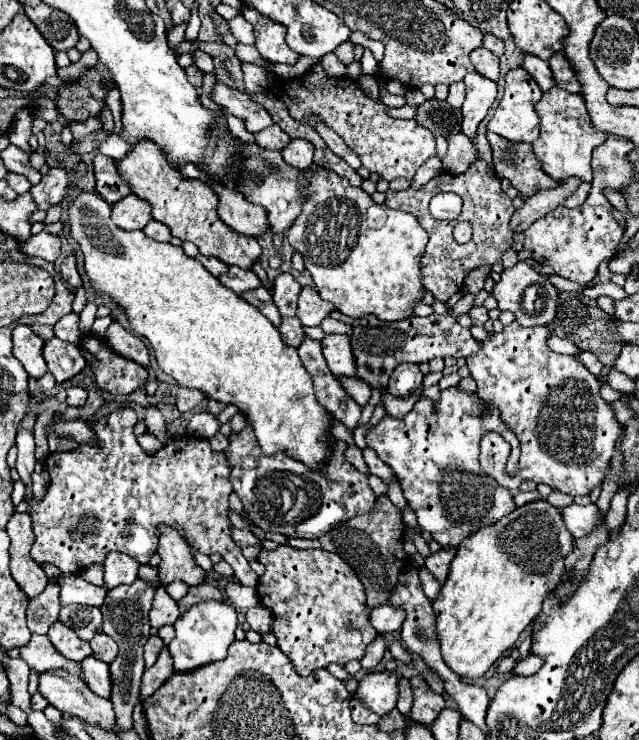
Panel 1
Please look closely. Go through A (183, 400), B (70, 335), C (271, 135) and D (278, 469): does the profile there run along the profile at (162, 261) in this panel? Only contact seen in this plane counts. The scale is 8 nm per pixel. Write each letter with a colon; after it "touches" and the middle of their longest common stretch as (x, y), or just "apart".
A: touches (196, 388)
B: apart
C: apart
D: touches (288, 454)

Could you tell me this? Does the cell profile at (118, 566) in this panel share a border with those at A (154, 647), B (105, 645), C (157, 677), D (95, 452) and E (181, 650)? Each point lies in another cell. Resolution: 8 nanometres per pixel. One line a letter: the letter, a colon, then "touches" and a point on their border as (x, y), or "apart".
A: apart
B: apart
C: apart
D: touches (124, 553)
E: apart

